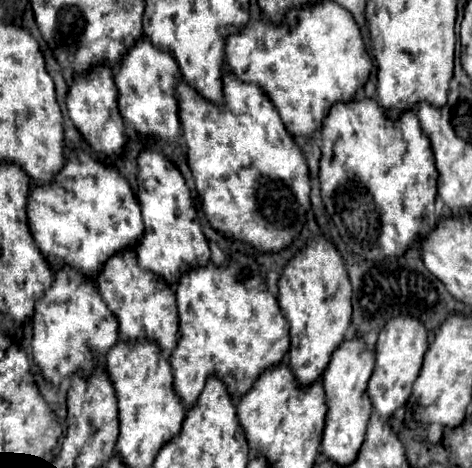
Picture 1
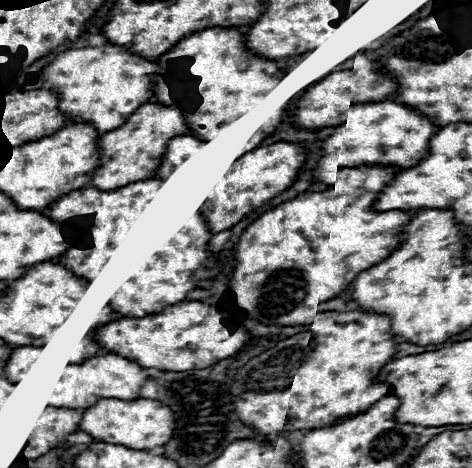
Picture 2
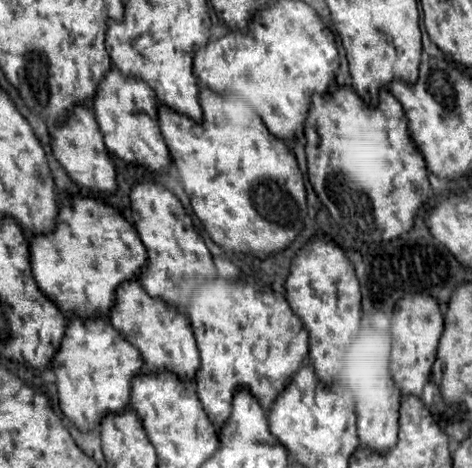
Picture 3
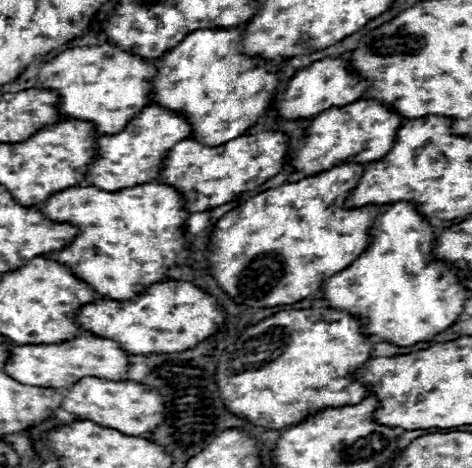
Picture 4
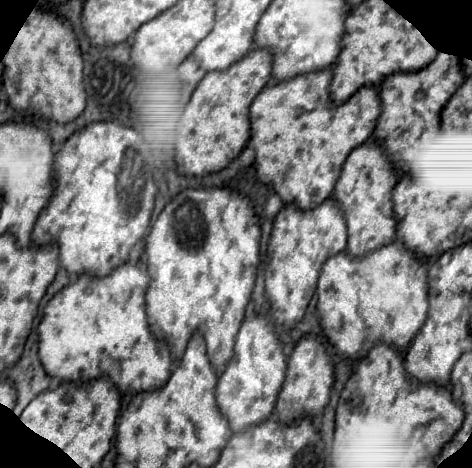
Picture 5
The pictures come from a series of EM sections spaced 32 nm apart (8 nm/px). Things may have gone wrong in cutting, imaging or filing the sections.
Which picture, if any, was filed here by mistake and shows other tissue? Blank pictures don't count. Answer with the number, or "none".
none

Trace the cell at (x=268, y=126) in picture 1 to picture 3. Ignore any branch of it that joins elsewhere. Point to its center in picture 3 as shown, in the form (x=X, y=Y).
(x=245, y=184)

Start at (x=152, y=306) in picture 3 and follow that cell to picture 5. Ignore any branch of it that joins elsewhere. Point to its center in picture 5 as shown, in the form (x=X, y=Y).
(x=363, y=187)

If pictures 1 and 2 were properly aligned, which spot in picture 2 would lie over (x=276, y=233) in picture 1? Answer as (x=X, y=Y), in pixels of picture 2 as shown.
(x=254, y=295)

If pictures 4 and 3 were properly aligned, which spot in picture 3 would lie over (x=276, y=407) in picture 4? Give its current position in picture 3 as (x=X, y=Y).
(x=407, y=185)

